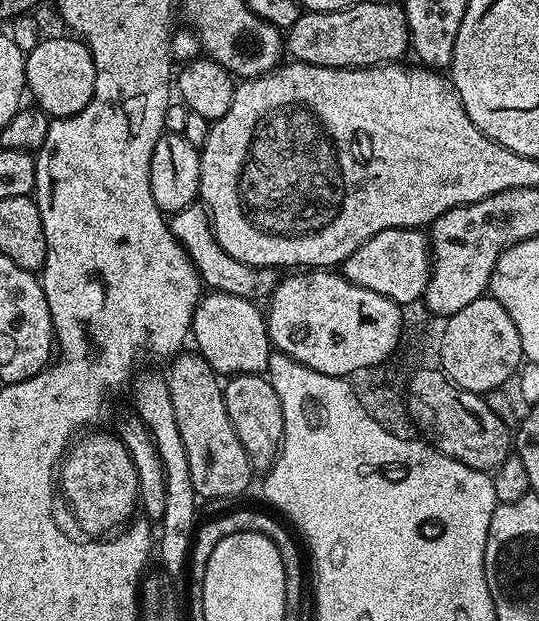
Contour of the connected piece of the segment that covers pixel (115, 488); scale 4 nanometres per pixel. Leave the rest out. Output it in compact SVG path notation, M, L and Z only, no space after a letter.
M93 432L82 433L59 463L59 494L69 501L78 524L89 533L86 535L105 536L124 527L134 517L139 506L137 473L127 448L116 433L89 433Z

